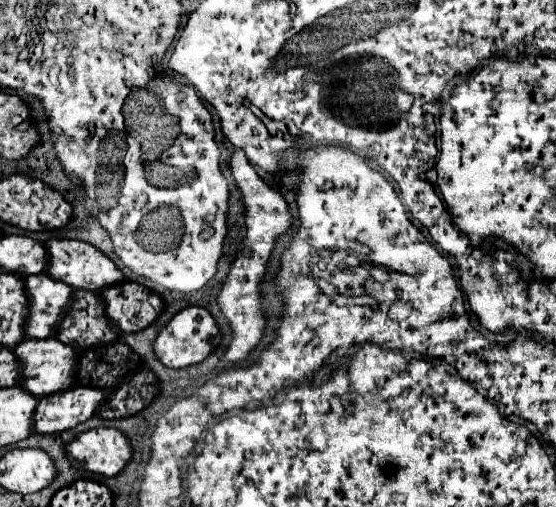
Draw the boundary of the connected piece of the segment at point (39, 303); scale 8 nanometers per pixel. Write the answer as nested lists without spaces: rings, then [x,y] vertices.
[[[49,274],[29,276],[25,282],[31,304],[25,332],[29,338],[51,338],[53,324],[61,320],[61,308],[69,304],[73,288],[59,280],[53,280]]]

